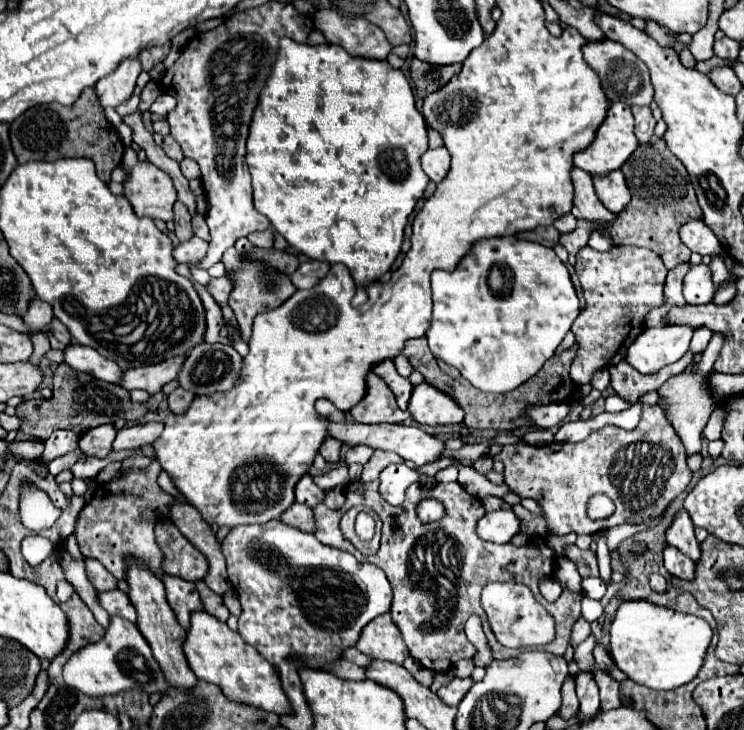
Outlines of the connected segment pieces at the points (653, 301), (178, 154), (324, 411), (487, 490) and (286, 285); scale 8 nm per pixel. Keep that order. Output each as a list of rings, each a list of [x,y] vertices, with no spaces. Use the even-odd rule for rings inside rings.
[[[584,246],[576,254],[576,274],[582,284],[586,306],[572,324],[578,342],[578,354],[570,368],[574,384],[588,384],[594,372],[614,366],[624,358],[624,350],[646,328],[644,318],[652,308],[664,304],[666,266],[658,254],[636,246],[614,246],[608,252],[596,252]]]
[[[170,136],[164,138],[164,152],[166,152],[170,158],[174,158],[176,162],[180,162],[180,160],[184,158],[182,148],[180,148],[180,146],[174,142],[174,138],[170,138]]]
[[[326,399],[317,400],[315,402],[315,409],[321,416],[328,417],[335,422],[342,422],[346,420],[344,414]]]
[[[452,458],[452,464],[458,468],[458,482],[470,492],[474,494],[476,498],[486,498],[488,494],[490,496],[500,496],[502,500],[506,500],[508,504],[520,504],[521,498],[518,494],[514,494],[506,484],[502,486],[496,486],[492,484],[484,474],[476,472],[474,466],[466,466],[462,464],[458,458]]]
[[[228,248],[222,256],[222,262],[226,264],[226,272],[232,276],[234,280],[234,292],[230,294],[230,308],[234,310],[234,316],[238,320],[240,332],[242,332],[242,340],[248,342],[252,336],[252,320],[266,312],[266,310],[274,310],[278,306],[282,306],[294,292],[294,284],[290,282],[290,278],[286,278],[284,274],[278,274],[274,268],[270,266],[262,266],[262,264],[254,264],[254,262],[244,262],[242,260],[242,252],[238,252],[236,248]]]

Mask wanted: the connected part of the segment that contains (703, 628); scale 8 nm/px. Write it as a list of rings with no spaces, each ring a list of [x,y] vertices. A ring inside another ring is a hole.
[[[640,598],[626,600],[616,610],[610,626],[610,652],[616,666],[630,680],[652,690],[674,690],[698,674],[710,638],[712,628],[702,618]]]

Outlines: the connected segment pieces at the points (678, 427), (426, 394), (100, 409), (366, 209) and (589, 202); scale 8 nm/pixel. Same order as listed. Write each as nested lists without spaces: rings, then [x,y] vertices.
[[[714,332],[714,334],[712,334],[712,340],[710,340],[708,348],[704,350],[704,356],[702,356],[702,360],[700,360],[700,364],[698,364],[698,370],[696,370],[696,372],[682,372],[682,374],[670,378],[670,380],[658,390],[658,394],[660,394],[660,406],[664,408],[666,418],[672,422],[674,430],[680,434],[680,440],[684,442],[688,456],[700,450],[702,430],[704,430],[704,426],[706,426],[706,422],[708,422],[708,418],[710,418],[710,414],[712,414],[712,410],[714,410],[714,400],[712,400],[712,396],[708,394],[708,390],[704,388],[702,376],[712,370],[712,366],[714,366],[716,358],[718,358],[718,354],[720,354],[720,350],[722,350],[722,346],[724,346],[724,336],[722,336],[722,332]]]
[[[426,382],[414,386],[408,410],[416,422],[428,426],[462,424],[464,420],[462,406],[454,398]]]
[[[60,364],[54,372],[54,394],[50,400],[44,398],[32,398],[16,406],[16,416],[20,418],[20,430],[24,434],[30,434],[38,440],[46,440],[52,430],[66,428],[74,430],[78,434],[96,428],[100,424],[114,424],[118,418],[126,418],[128,422],[136,422],[146,414],[146,404],[132,404],[128,390],[124,390],[118,384],[102,382],[92,378],[90,374],[82,374],[76,370],[70,370],[68,366]]]
[[[282,38],[278,62],[274,62],[274,70],[266,82],[266,90],[262,90],[262,98],[258,102],[258,110],[254,112],[252,124],[250,124],[250,136],[248,136],[248,154],[246,164],[252,174],[252,190],[254,190],[254,206],[258,212],[262,212],[276,232],[284,236],[288,246],[292,246],[296,252],[306,254],[312,260],[328,262],[328,264],[344,264],[352,272],[352,278],[356,282],[356,294],[352,298],[354,306],[360,306],[368,300],[366,286],[376,282],[384,272],[390,270],[394,264],[402,238],[404,238],[404,226],[408,222],[408,216],[412,214],[416,202],[422,198],[424,188],[428,184],[428,176],[420,166],[420,156],[428,150],[428,138],[426,138],[426,122],[422,114],[414,106],[412,88],[402,74],[402,70],[390,68],[384,60],[368,60],[368,58],[354,58],[346,54],[340,46],[334,44],[320,44],[320,46],[308,46],[308,44],[296,44],[290,38]]]
[[[572,168],[572,184],[574,184],[574,206],[572,214],[576,218],[586,218],[592,220],[596,226],[602,226],[610,220],[614,220],[614,214],[608,212],[602,202],[598,200],[594,186],[592,186],[592,176],[586,174],[582,168]]]

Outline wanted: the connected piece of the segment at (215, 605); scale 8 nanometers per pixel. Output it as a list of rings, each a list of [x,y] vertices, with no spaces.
[[[198,580],[198,582],[194,582],[194,584],[196,584],[198,592],[200,592],[200,598],[202,598],[204,610],[206,610],[208,614],[212,614],[212,616],[220,618],[222,622],[226,622],[226,620],[228,620],[228,616],[230,616],[230,612],[228,612],[228,608],[224,606],[222,596],[214,594],[214,592],[206,586],[206,582],[204,582],[204,580]]]

